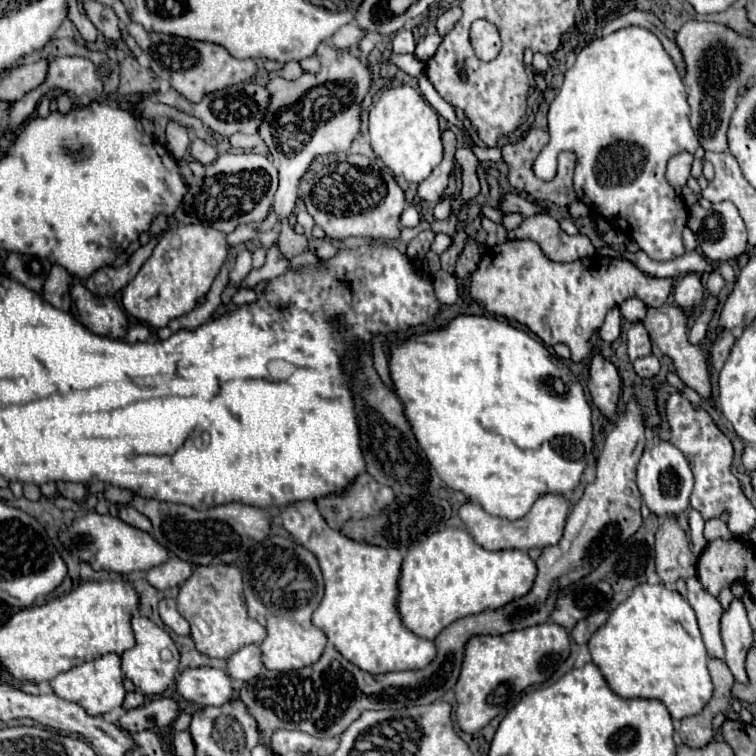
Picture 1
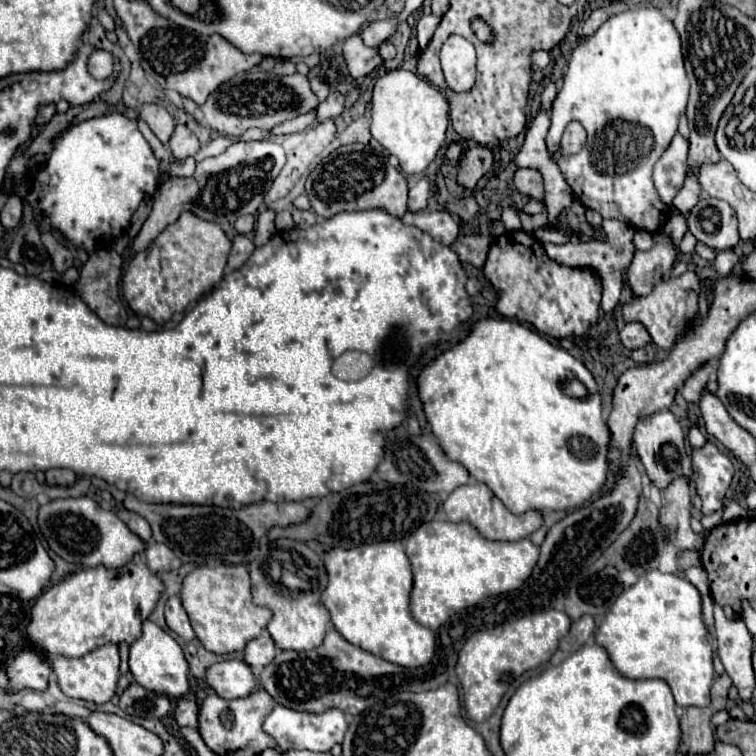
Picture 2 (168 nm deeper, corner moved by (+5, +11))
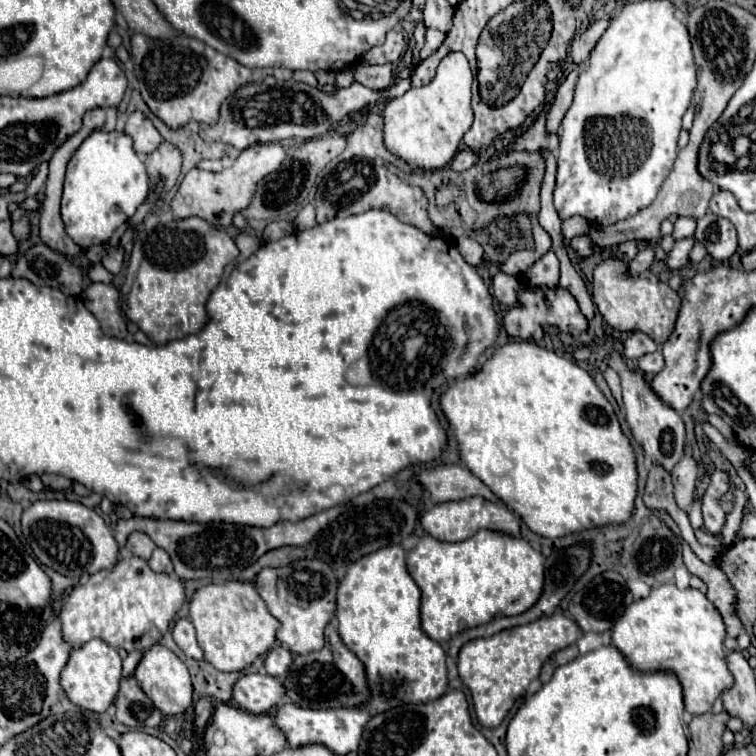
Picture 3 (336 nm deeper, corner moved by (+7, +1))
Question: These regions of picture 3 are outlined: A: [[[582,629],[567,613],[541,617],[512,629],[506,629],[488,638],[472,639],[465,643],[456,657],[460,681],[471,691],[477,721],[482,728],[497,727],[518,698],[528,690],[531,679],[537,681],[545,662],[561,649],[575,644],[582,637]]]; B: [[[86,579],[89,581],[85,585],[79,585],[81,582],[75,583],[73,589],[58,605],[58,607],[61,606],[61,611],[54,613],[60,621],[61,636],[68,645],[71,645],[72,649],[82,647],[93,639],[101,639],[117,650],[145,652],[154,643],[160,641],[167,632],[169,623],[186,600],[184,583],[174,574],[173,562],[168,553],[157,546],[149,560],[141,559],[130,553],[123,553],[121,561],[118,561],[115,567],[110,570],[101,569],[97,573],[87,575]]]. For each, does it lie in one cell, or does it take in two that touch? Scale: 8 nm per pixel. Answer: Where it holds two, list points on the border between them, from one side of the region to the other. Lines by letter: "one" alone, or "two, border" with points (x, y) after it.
A: one
B: two, border (147, 560), (146, 563), (152, 570), (174, 575)

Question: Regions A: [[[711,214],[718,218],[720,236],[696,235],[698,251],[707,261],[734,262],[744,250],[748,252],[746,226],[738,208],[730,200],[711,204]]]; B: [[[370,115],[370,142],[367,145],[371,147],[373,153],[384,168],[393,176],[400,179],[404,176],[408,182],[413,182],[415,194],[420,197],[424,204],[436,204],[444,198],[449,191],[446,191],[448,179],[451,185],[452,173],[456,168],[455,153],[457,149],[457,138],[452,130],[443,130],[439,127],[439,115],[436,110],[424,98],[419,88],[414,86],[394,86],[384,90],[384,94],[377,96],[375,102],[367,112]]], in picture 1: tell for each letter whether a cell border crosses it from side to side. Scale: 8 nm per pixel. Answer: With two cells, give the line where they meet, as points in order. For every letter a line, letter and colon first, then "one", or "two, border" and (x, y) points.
A: one
B: two, border (441, 130), (441, 160), (415, 186)

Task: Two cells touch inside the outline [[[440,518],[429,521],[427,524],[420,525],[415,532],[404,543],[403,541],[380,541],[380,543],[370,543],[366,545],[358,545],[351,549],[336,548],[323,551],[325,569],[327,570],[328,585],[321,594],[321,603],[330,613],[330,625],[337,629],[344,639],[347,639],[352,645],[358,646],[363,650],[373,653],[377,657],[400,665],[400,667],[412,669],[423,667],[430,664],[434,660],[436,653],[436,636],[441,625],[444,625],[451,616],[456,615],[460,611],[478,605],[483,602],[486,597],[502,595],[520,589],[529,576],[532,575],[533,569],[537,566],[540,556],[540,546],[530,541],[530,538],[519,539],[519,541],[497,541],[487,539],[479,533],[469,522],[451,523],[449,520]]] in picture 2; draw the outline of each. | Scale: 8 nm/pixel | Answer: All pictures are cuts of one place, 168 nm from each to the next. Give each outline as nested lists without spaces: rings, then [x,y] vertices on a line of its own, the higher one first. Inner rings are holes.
[[[441,519],[420,525],[404,544],[413,572],[411,615],[435,633],[451,616],[478,605],[486,597],[520,589],[532,575],[540,556],[540,546],[530,538],[512,542],[491,540],[469,522],[451,523]]]
[[[380,541],[351,549],[323,551],[328,585],[321,603],[330,613],[330,625],[352,645],[377,657],[412,669],[434,660],[436,636],[415,621],[410,611],[413,572],[403,541]]]

